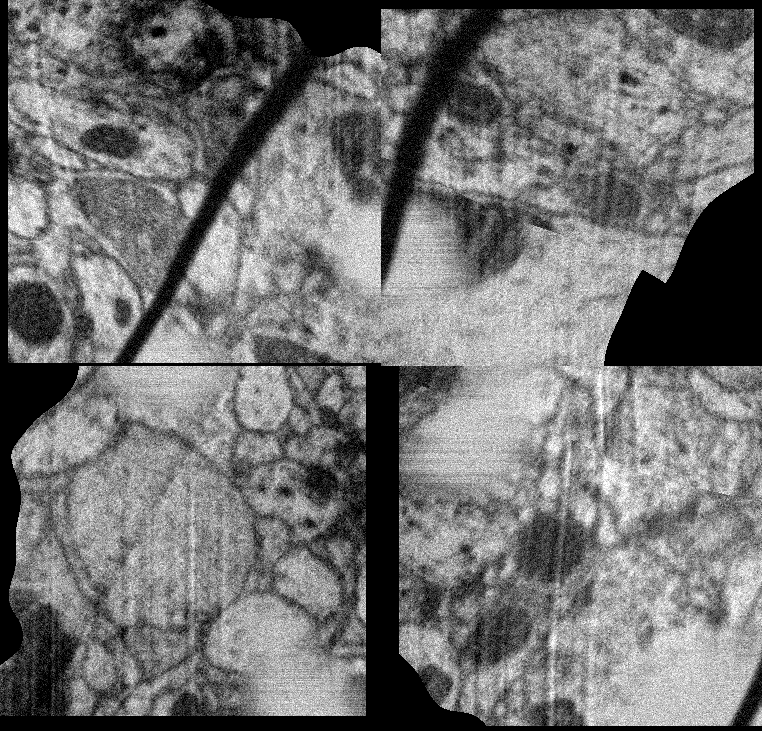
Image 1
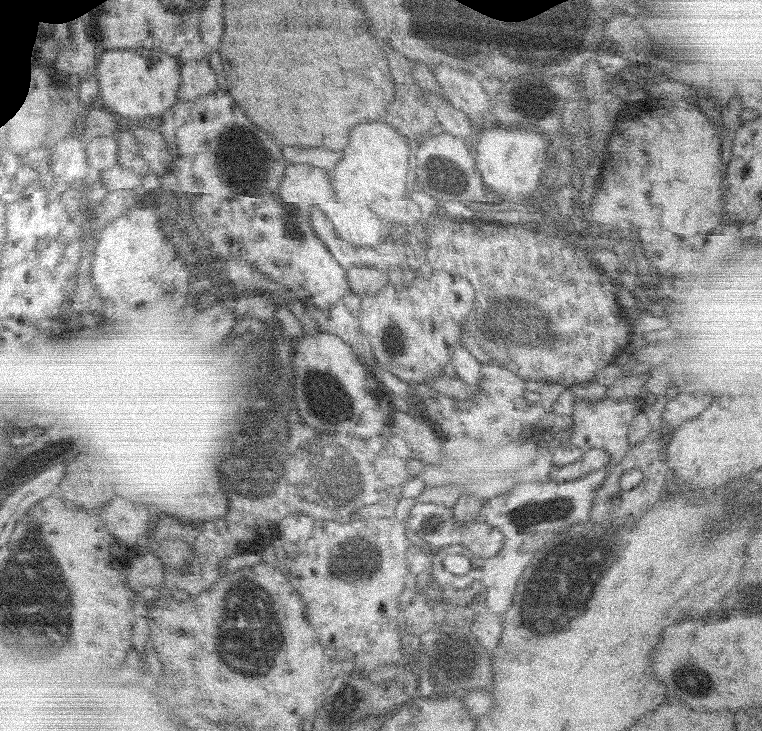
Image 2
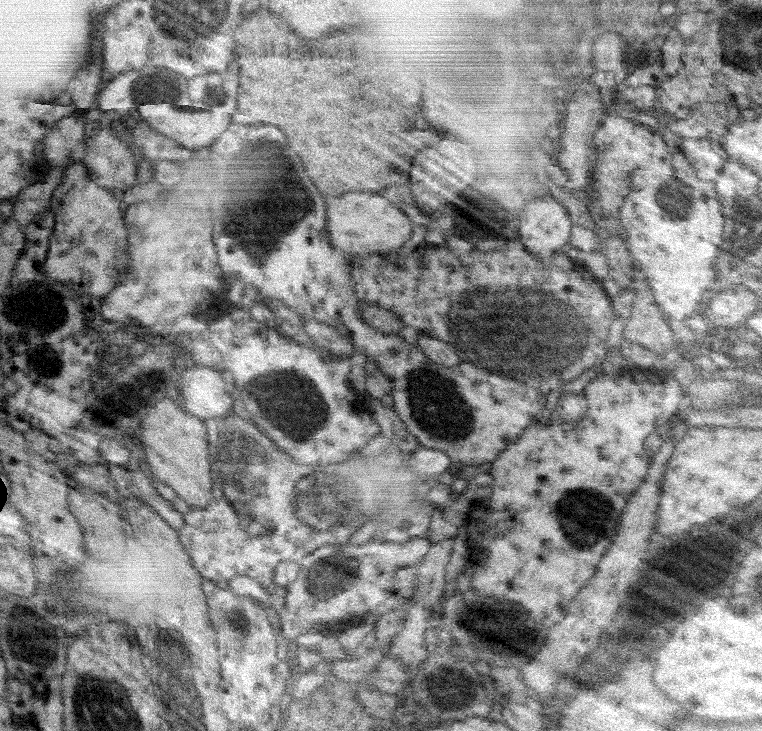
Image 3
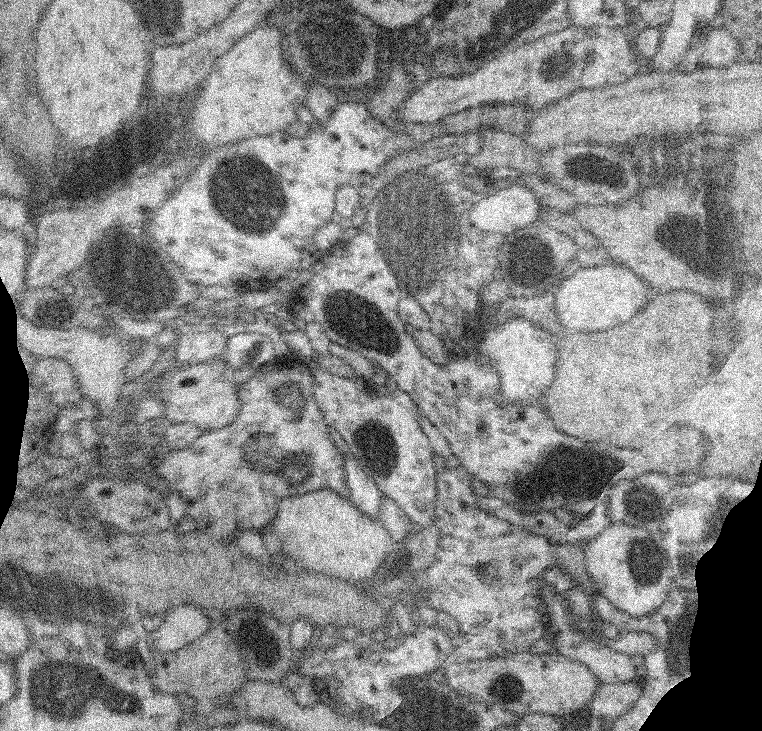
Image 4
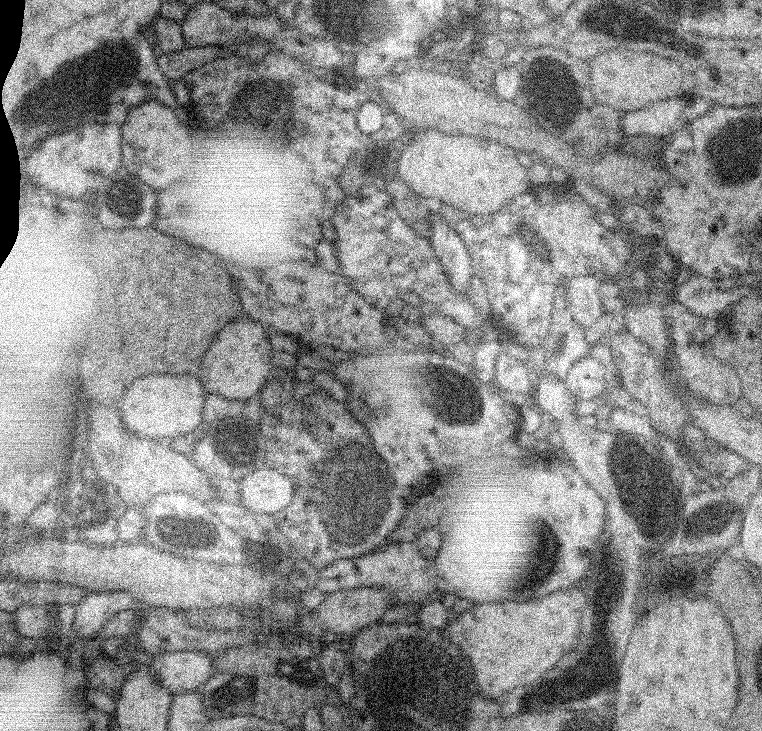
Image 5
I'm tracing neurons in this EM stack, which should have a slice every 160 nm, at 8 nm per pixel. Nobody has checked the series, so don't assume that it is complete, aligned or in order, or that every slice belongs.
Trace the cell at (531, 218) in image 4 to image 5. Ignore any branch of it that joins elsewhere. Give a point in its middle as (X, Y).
(262, 492)

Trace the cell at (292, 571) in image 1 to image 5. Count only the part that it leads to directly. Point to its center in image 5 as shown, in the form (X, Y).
(239, 361)

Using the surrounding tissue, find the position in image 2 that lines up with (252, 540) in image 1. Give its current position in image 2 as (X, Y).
(269, 128)

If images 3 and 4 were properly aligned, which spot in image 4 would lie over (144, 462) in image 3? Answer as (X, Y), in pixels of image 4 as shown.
(305, 582)

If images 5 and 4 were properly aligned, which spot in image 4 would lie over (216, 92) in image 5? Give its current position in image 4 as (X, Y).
(563, 623)

